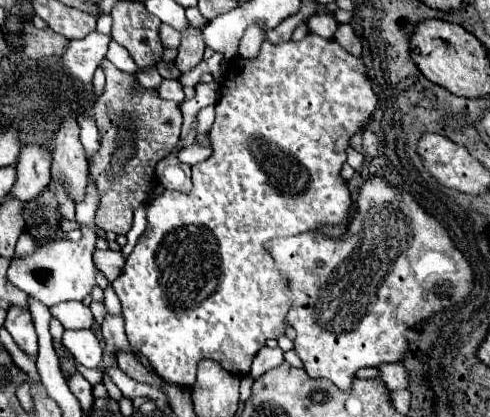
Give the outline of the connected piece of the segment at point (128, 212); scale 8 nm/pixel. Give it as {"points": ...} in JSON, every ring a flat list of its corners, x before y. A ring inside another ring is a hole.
{"points":[[107,58,101,60,101,68,107,76,107,86,93,106,101,136,101,148,97,156,93,156,93,176,97,176,97,186,101,188,101,208,97,208,95,220,105,232,127,234,133,224,135,208,141,206,143,200,147,200,147,192,159,184,155,164,175,148,183,116,177,102,161,100,155,90,143,90,131,74,121,72]]}

